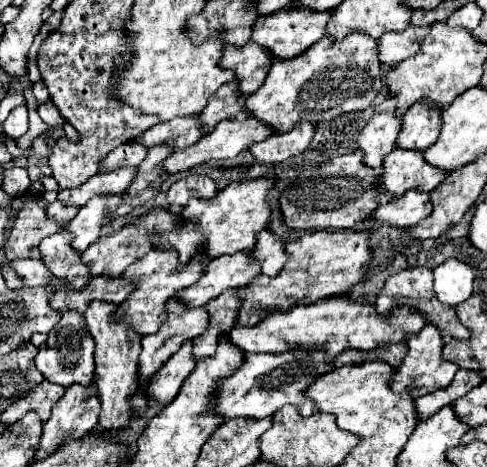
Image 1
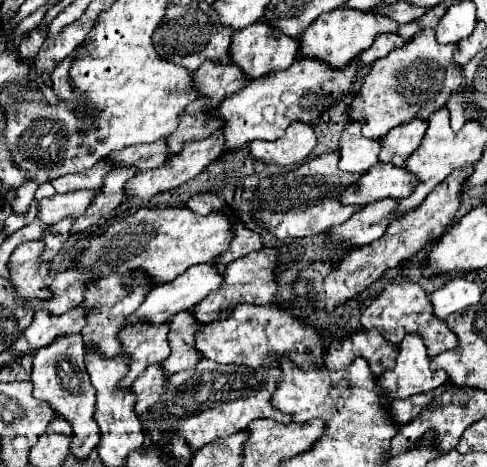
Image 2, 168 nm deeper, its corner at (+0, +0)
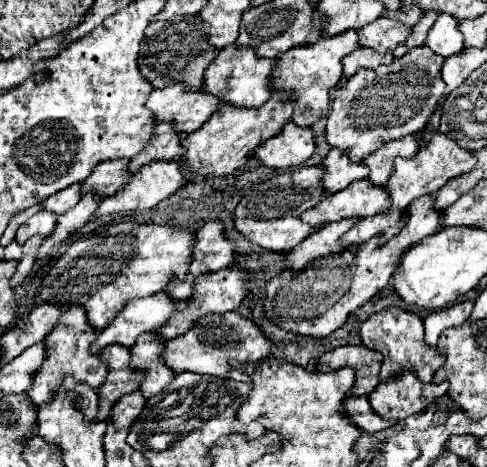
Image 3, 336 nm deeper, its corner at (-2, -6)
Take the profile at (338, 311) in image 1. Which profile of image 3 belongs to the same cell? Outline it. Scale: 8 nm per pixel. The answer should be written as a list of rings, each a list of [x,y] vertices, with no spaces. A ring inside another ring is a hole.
[[[232,311],[228,315],[206,315],[196,323],[196,327],[190,327],[188,333],[170,339],[164,343],[162,361],[174,371],[174,373],[200,373],[200,375],[212,375],[212,377],[226,377],[230,379],[230,359],[234,363],[252,363],[258,359],[266,359],[274,351],[272,341],[262,335],[262,331],[240,313]]]

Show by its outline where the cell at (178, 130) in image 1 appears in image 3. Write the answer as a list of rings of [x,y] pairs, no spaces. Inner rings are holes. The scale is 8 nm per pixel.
[[[110,159],[96,165],[96,171],[82,183],[82,195],[94,193],[100,197],[112,195],[112,191],[118,191],[128,181],[130,173],[126,171],[128,159]]]

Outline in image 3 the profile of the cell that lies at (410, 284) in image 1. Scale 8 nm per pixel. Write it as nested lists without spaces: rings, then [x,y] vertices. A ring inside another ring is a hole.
[[[386,309],[380,313],[374,313],[368,321],[360,325],[360,339],[362,345],[368,349],[382,353],[382,369],[380,369],[380,381],[390,381],[402,373],[398,371],[412,371],[422,383],[430,383],[432,375],[438,367],[444,363],[444,355],[440,355],[434,347],[424,343],[424,327],[422,319],[418,315],[406,313],[402,309]]]

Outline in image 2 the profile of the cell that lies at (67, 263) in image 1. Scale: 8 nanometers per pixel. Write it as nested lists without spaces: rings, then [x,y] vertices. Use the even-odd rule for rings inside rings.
[[[26,241],[10,257],[10,283],[22,299],[50,299],[50,261],[40,261],[42,243]]]

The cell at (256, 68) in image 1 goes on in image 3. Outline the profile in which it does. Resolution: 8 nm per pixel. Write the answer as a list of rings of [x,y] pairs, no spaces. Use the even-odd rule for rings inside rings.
[[[176,83],[164,89],[152,89],[146,107],[156,121],[174,121],[178,135],[188,135],[202,127],[212,113],[216,113],[220,101],[214,95],[202,91],[186,91]]]

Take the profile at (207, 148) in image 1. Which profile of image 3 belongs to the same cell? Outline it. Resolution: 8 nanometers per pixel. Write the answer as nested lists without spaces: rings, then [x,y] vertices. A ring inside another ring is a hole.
[[[158,161],[158,163],[144,165],[128,179],[128,183],[120,191],[116,191],[112,197],[106,197],[106,199],[100,201],[100,207],[96,209],[94,217],[106,217],[106,215],[112,215],[112,213],[124,215],[128,211],[144,211],[144,207],[154,207],[156,203],[168,199],[182,185],[186,185],[186,177],[180,171],[178,161]]]

